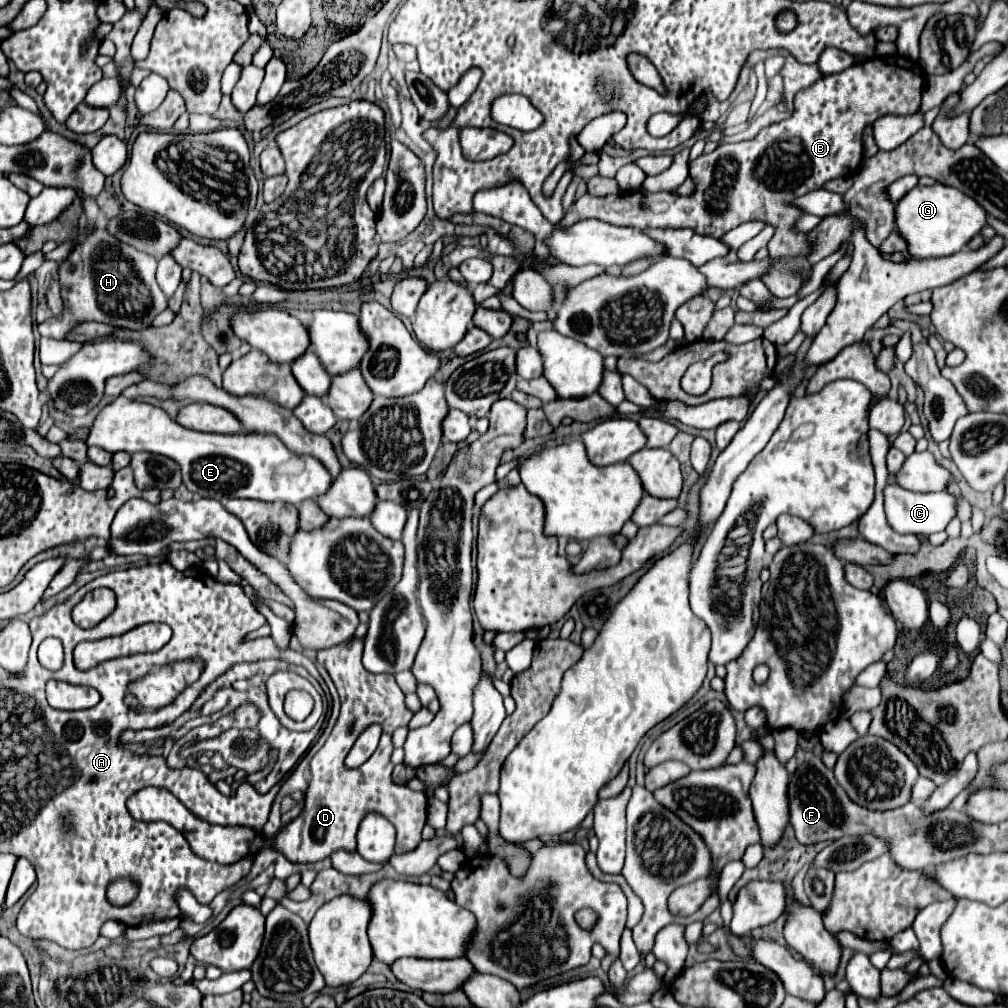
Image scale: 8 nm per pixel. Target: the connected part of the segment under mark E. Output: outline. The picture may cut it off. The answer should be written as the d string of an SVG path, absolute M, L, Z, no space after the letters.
M119 395L107 405L95 419L89 437L88 447L99 446L111 453L147 451L165 455L179 463L183 485L201 497L217 499L227 503L231 497L257 499L257 501L283 501L299 505L305 499L317 499L331 485L331 473L311 455L295 455L283 447L275 435L259 433L201 433L181 427L161 407L137 403Z

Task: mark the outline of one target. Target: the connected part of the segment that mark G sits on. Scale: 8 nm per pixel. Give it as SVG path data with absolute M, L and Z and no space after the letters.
M941 183L933 187L917 185L907 195L903 195L899 203L895 203L895 227L899 235L903 235L911 257L917 259L945 257L965 249L967 243L985 227L985 223L987 213L983 207L979 207L979 203L963 195L959 189Z

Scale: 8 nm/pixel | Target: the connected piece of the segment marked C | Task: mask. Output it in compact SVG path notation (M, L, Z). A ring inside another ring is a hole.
M889 483L883 489L885 497L885 515L887 523L895 533L901 535L931 535L937 531L945 531L947 523L955 517L955 497L941 493L913 493L907 489L901 489L895 483Z

